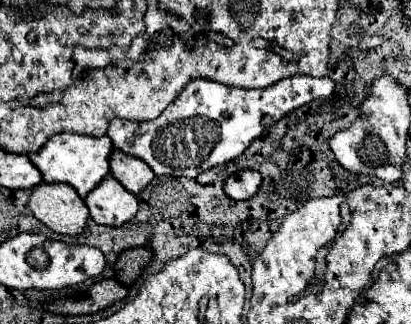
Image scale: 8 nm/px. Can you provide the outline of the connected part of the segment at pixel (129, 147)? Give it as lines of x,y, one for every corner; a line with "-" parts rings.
291,76
263,90
243,90
199,78
193,80
159,118
151,122
127,122
115,118
107,136
121,152
145,160
157,176
195,178
205,170
239,158
253,140
287,112
317,98
331,98
333,86
331,78

